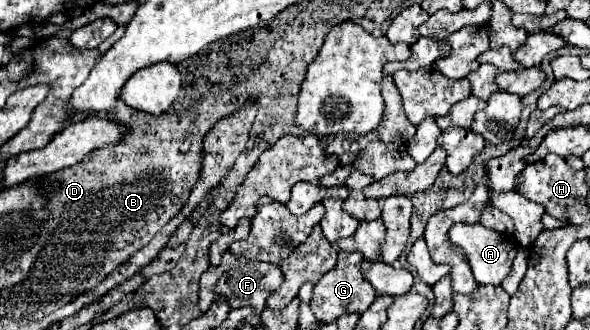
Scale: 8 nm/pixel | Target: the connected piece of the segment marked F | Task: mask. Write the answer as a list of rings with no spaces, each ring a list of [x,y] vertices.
[[[230,250],[224,252],[222,264],[216,268],[210,268],[208,272],[202,274],[200,278],[200,310],[206,312],[208,306],[216,300],[216,294],[226,296],[230,308],[242,308],[242,306],[252,306],[256,314],[260,314],[266,306],[266,298],[276,292],[284,282],[284,274],[280,266],[268,264],[268,262],[250,262],[244,258],[236,258]]]

